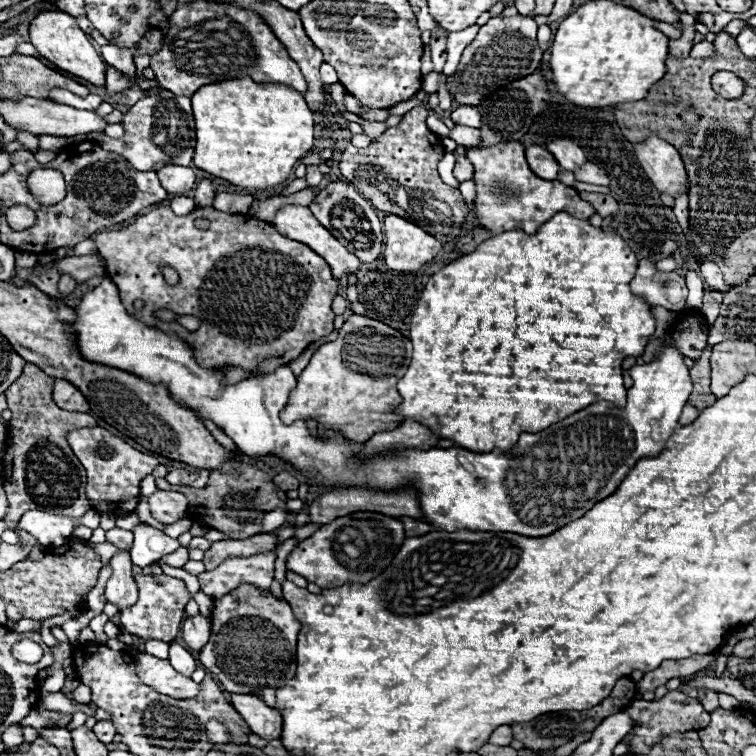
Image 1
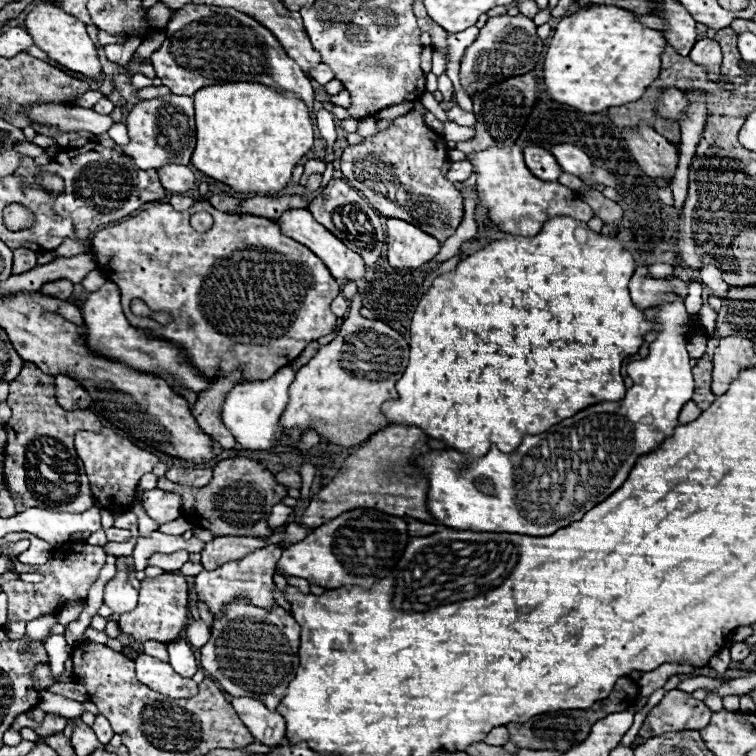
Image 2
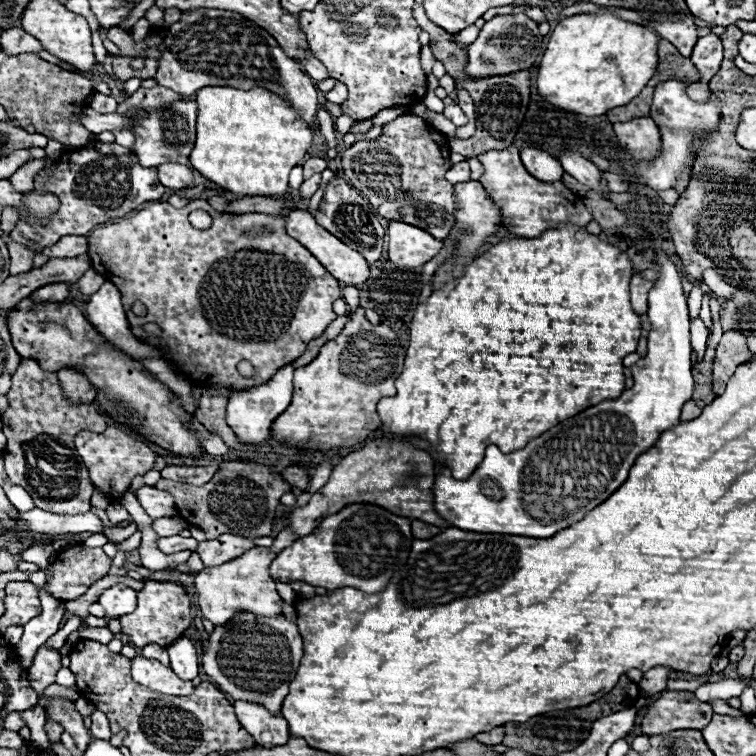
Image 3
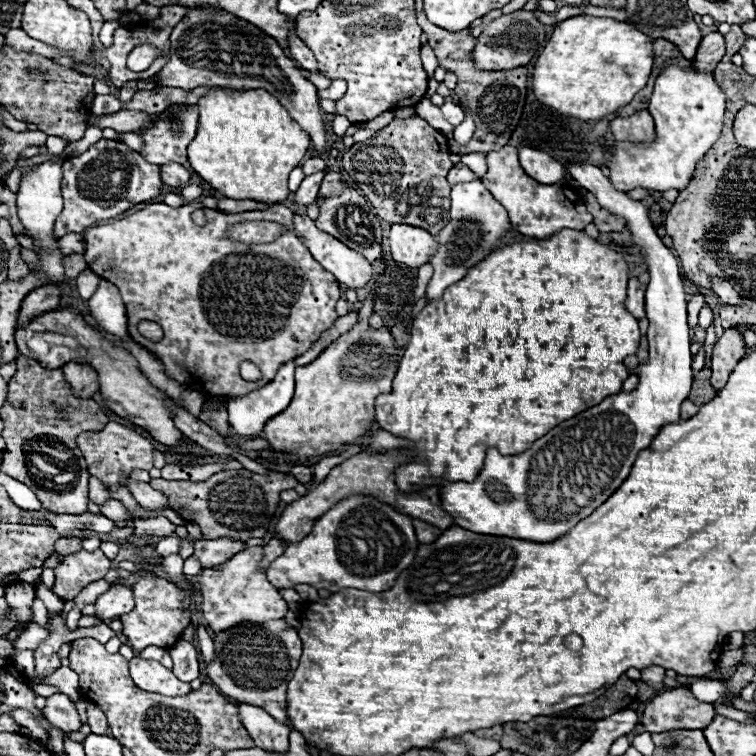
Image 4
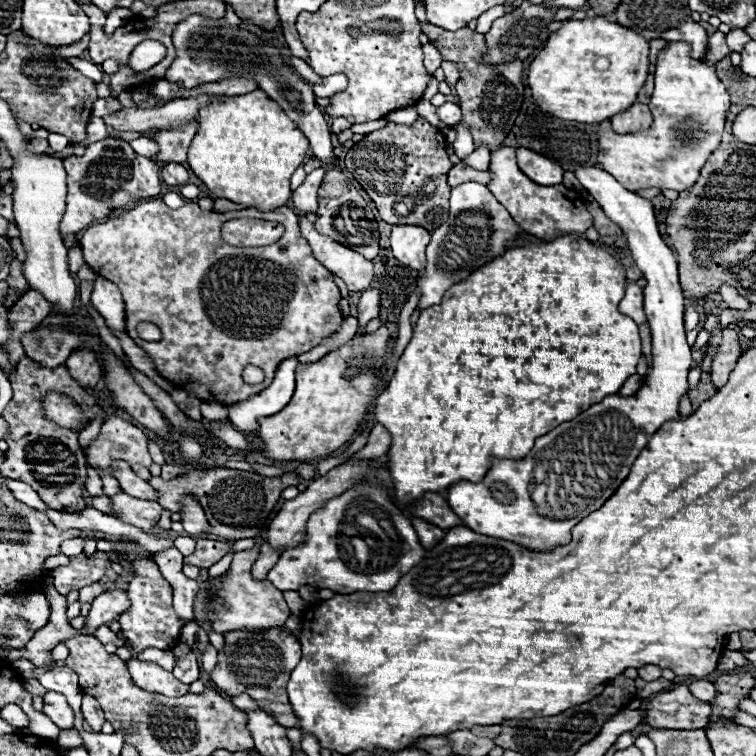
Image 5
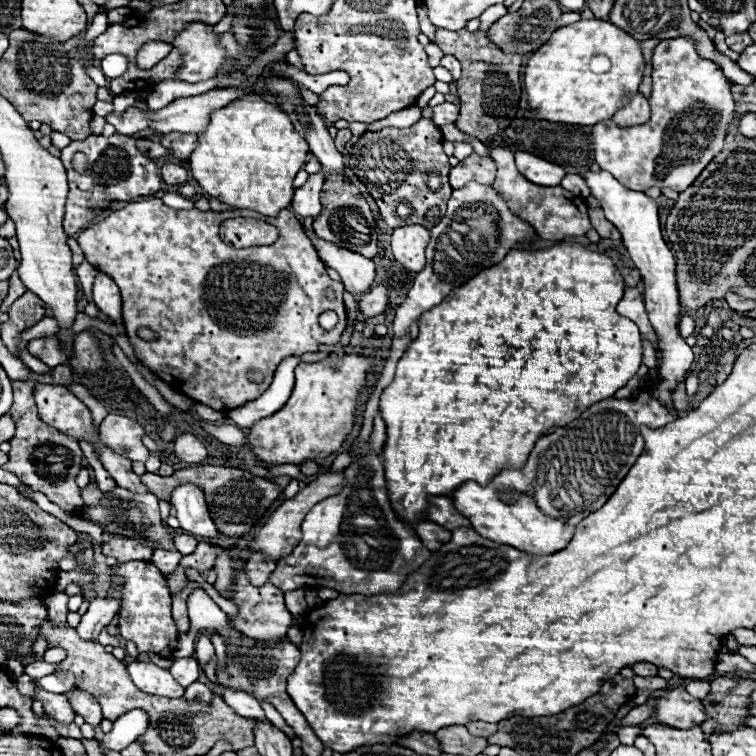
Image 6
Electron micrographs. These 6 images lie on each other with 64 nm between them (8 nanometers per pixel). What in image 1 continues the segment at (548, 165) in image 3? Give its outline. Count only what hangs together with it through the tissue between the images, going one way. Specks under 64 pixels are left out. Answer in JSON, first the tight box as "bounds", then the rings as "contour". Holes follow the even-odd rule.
{"bounds":[526,146,560,180],"contour":[[[528,146],[526,148],[526,160],[528,166],[532,168],[532,172],[544,180],[556,180],[560,166],[554,160],[554,156],[550,152],[546,152],[546,148],[542,146]]]}

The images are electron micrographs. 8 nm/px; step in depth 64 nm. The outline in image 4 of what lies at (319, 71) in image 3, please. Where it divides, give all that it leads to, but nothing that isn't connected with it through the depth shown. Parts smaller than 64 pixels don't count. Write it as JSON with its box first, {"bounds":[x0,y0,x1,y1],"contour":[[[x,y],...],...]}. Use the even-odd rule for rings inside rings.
{"bounds":[290,34,318,72],"contour":[[[290,34],[290,54],[292,54],[292,58],[294,58],[302,68],[306,68],[306,70],[310,70],[310,72],[318,72],[316,60],[314,60],[312,52],[310,52],[310,50],[306,48],[306,44],[302,44],[302,40],[300,40],[298,36],[294,36],[294,34]]]}

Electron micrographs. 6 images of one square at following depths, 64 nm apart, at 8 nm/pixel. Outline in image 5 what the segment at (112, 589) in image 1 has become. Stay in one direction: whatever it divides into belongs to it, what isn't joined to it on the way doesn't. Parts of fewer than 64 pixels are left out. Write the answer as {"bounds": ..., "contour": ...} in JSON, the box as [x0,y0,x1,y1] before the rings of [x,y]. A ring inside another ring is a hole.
{"bounds":[80,590,130,636],"contour":[[[112,590],[112,592],[104,592],[100,594],[94,602],[92,608],[86,616],[86,624],[80,628],[82,634],[90,636],[94,634],[100,626],[110,624],[112,620],[116,620],[122,612],[126,612],[130,608],[130,600],[126,596],[124,590]]]}

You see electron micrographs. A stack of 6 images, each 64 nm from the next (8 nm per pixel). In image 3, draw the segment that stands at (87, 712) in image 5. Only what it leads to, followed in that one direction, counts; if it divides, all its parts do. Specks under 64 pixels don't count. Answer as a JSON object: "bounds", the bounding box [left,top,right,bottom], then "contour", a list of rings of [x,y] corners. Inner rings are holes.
{"bounds":[90,710,112,740],"contour":[[[94,710],[90,718],[92,718],[92,726],[90,726],[92,736],[96,736],[96,738],[100,738],[100,740],[110,740],[112,732],[110,732],[110,726],[108,726],[108,718],[106,718],[106,714]]]}

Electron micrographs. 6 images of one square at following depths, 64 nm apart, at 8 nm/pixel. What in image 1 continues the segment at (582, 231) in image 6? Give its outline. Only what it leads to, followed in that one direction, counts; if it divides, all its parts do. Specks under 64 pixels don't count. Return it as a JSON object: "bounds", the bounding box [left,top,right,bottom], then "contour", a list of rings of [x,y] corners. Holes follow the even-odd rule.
{"bounds":[468,142,594,234],"contour":[[[520,142],[494,144],[486,148],[468,148],[468,160],[474,164],[474,182],[476,182],[476,210],[478,224],[500,234],[520,228],[526,234],[534,234],[540,224],[550,220],[558,212],[568,212],[574,218],[588,220],[594,214],[594,208],[578,196],[578,190],[564,186],[558,180],[538,178],[526,164],[524,146]],[[518,222],[536,222],[536,224],[518,224]]]}

